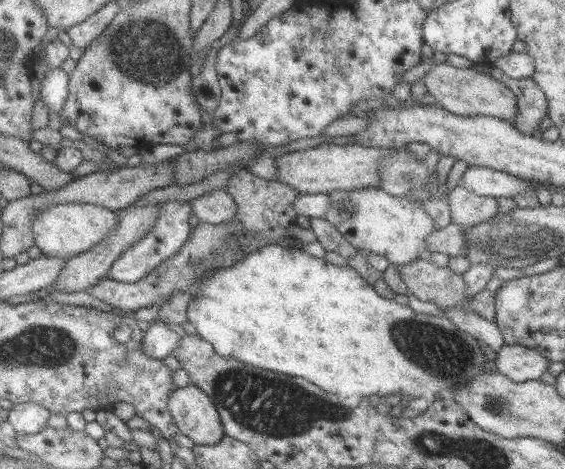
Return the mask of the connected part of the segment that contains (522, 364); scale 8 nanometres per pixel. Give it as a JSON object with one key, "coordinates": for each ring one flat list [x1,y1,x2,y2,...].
{"coordinates":[[504,344,497,351,494,361,490,364,501,375,521,383,527,380,539,380,547,370,549,362,537,351]]}

